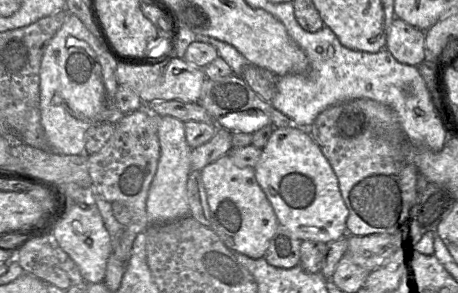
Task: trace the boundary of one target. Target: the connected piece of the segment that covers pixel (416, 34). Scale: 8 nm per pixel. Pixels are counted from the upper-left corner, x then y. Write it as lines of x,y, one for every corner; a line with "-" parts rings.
394,18
386,39
386,50
400,63
419,66
425,60
425,32

